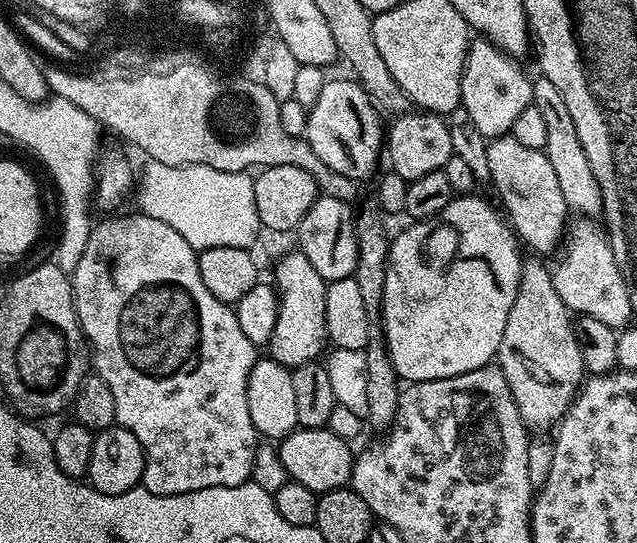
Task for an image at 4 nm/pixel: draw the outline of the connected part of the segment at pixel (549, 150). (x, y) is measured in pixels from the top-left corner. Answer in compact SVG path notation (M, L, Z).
M542 76L537 77L532 84L532 105L538 108L538 113L542 115L546 124L544 155L554 167L569 211L580 216L599 215L604 209L602 192L598 188L598 180L594 180L594 172L590 172L590 160L586 160L586 152L582 152L582 140L578 140L578 132L574 132L574 120L570 120L570 112L562 101L558 88L554 88L550 80Z

